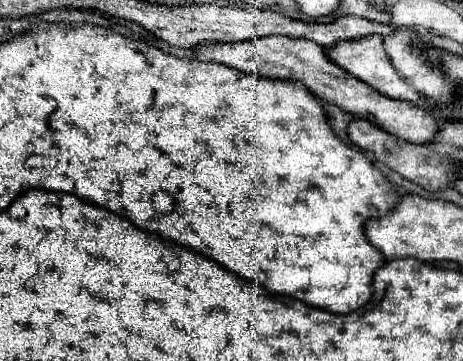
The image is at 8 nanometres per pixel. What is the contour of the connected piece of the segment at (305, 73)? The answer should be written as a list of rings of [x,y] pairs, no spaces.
[[[271,35],[271,37],[259,37],[251,41],[241,43],[217,43],[217,45],[203,45],[197,49],[199,61],[215,61],[229,67],[235,67],[239,71],[257,73],[265,79],[287,79],[287,81],[301,81],[317,99],[323,99],[327,103],[333,103],[341,107],[343,111],[363,117],[375,125],[383,125],[385,131],[407,139],[411,143],[427,143],[439,129],[439,121],[431,117],[421,107],[415,107],[407,101],[389,99],[375,89],[371,89],[367,83],[359,81],[357,77],[343,71],[339,65],[335,65],[323,47],[319,47],[313,41],[307,39],[291,39],[285,35]]]

